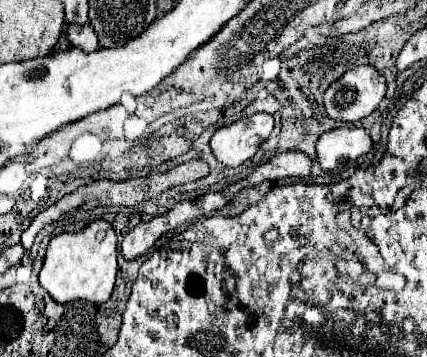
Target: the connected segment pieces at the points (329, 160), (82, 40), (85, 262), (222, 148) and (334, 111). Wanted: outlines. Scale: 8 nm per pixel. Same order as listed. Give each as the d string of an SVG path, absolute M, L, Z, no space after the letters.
M337 127L317 141L317 161L321 169L333 171L335 163L357 159L371 149L371 137L363 127Z
M85 23L85 25L71 25L67 35L69 35L71 45L81 47L83 51L99 49L99 39L97 39L97 35L95 35L95 31L91 29L89 23Z
M93 221L81 231L59 233L51 237L43 267L39 271L41 287L57 301L67 303L75 299L91 299L105 303L111 297L117 275L117 235L107 221Z
M255 113L231 125L219 127L211 137L211 151L225 167L239 167L255 155L259 145L269 137L273 117L269 113Z
M371 65L355 67L333 81L323 93L323 107L331 119L355 123L371 115L385 95L385 77Z

